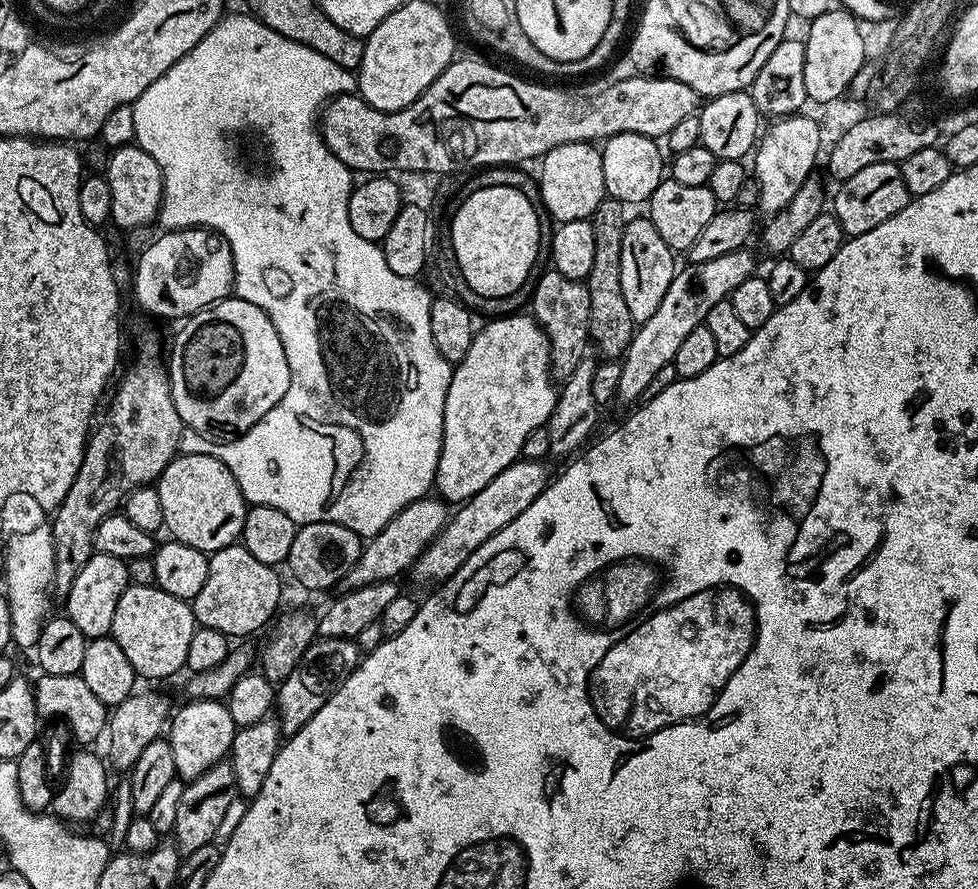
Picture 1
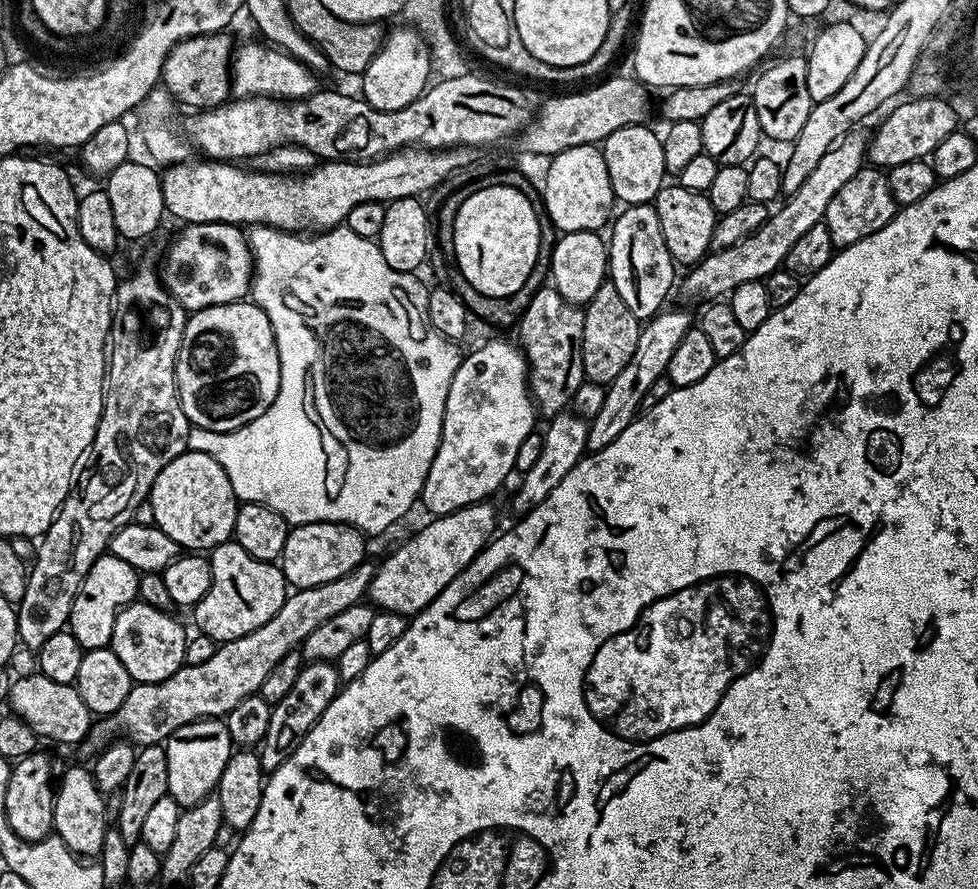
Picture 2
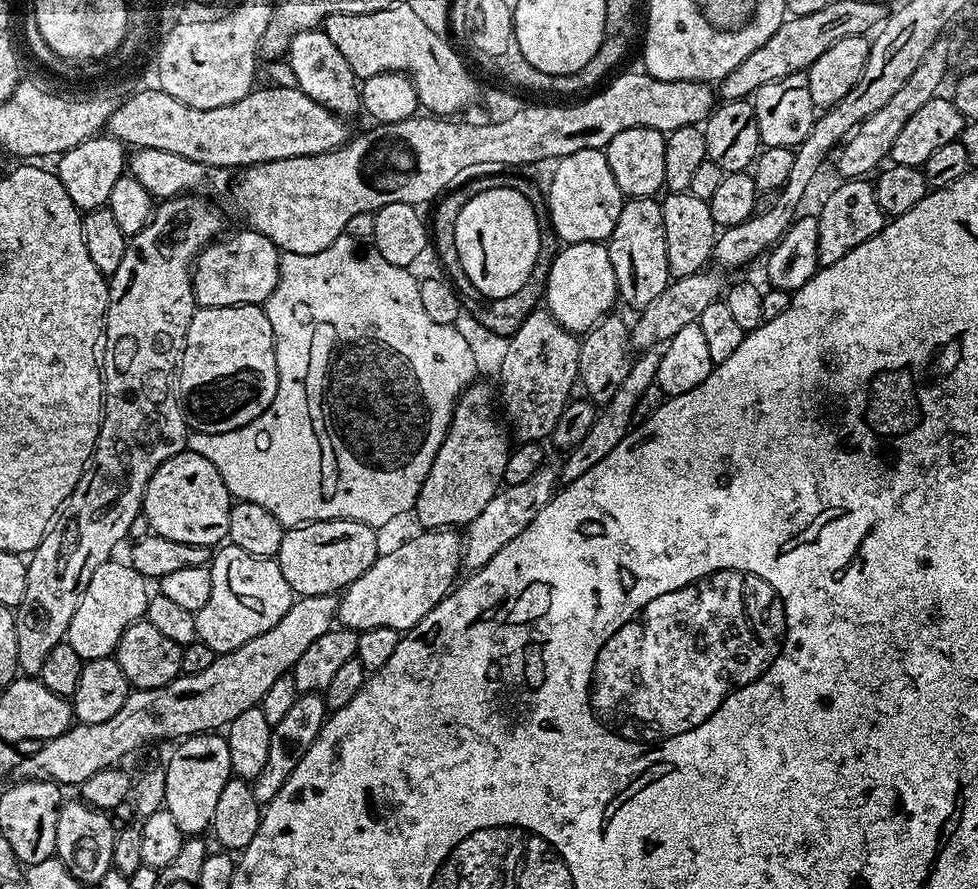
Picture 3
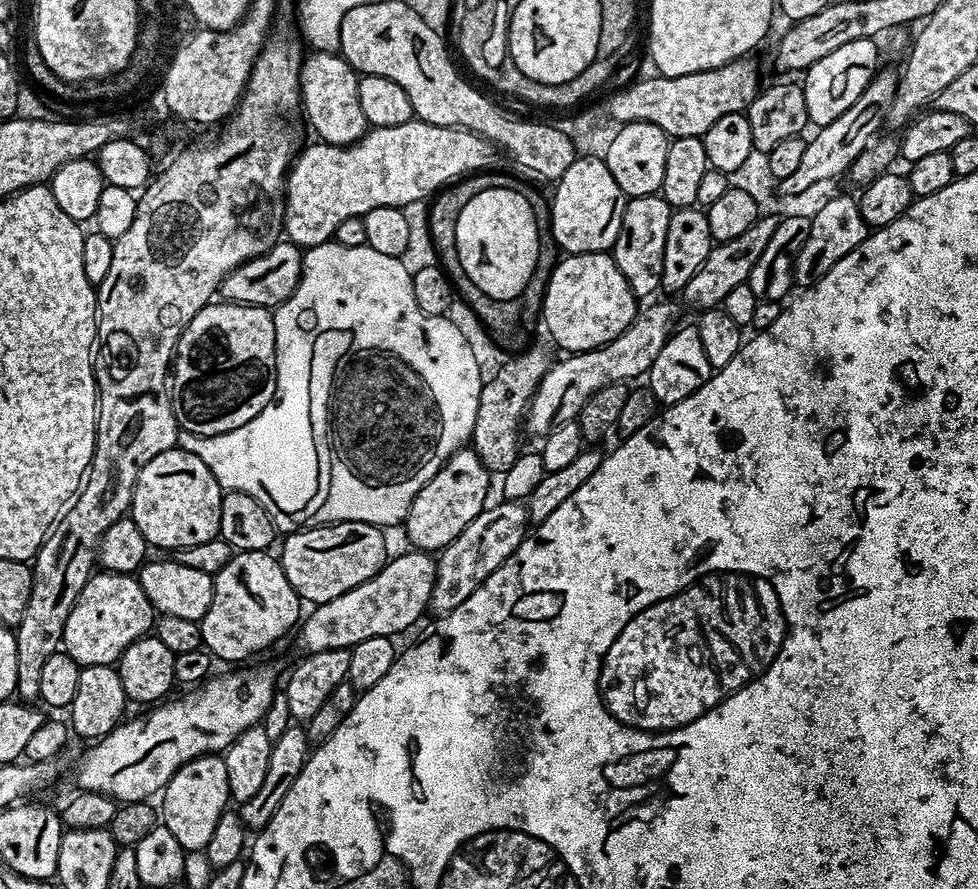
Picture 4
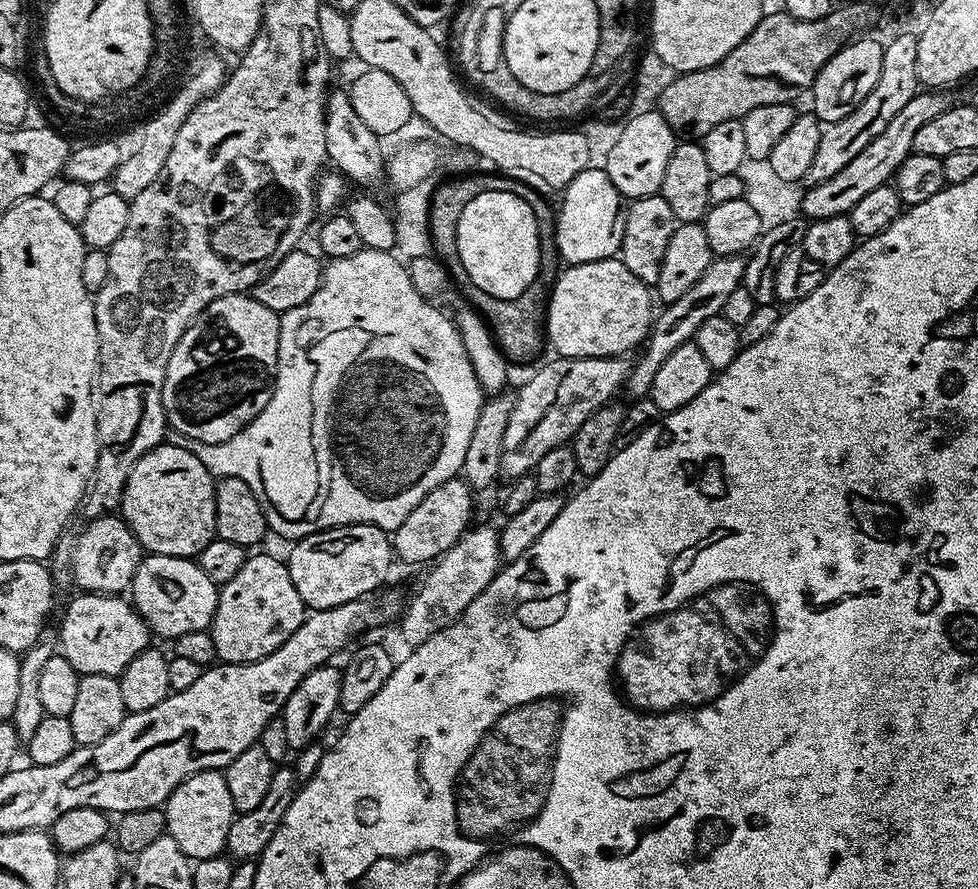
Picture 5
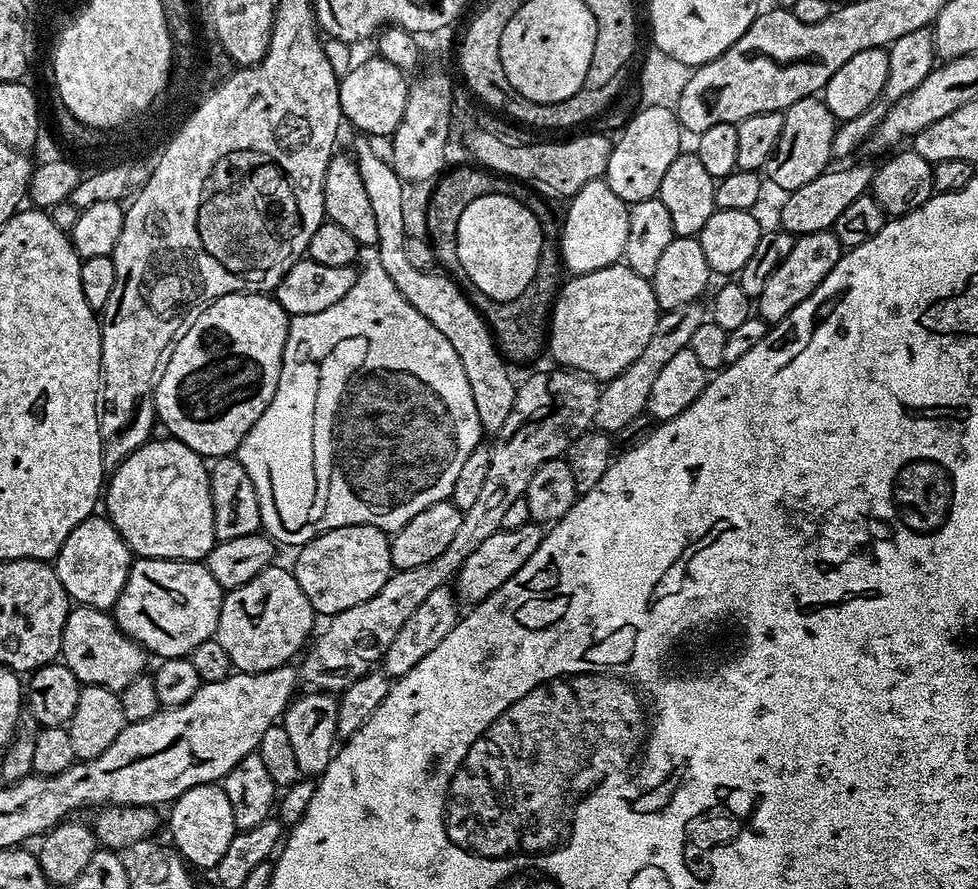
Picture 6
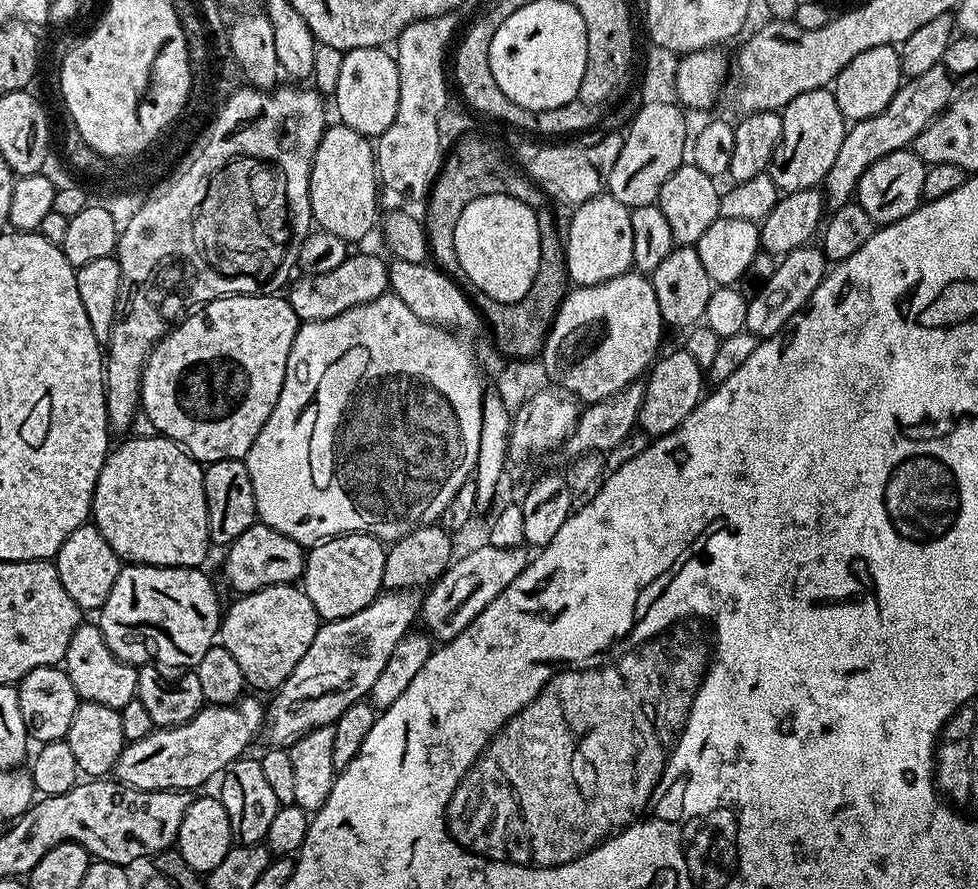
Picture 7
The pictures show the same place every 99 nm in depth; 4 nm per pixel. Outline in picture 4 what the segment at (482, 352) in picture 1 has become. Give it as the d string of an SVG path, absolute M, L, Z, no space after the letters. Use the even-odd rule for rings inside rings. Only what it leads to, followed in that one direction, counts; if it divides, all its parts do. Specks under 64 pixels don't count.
M468 446L458 449L413 498L402 525L403 531L408 531L408 540L412 543L409 545L421 552L436 554L454 542L454 538L458 538L489 503L488 479L488 467L480 461L478 454Z

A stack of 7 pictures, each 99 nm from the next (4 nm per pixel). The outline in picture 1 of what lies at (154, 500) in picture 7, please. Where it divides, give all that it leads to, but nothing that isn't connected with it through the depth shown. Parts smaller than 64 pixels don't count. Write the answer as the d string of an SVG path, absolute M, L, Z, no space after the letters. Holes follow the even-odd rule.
M204 450L190 452L189 456L180 454L170 461L154 487L162 502L167 535L186 546L194 546L194 550L211 554L241 539L249 505L234 474L217 456Z

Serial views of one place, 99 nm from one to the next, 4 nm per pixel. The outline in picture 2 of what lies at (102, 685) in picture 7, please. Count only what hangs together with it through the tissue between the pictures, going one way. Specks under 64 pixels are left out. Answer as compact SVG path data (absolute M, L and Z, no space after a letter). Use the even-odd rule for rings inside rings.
M110 554L98 557L94 566L90 566L90 570L74 598L74 606L70 610L70 618L67 623L67 627L74 634L74 638L78 638L78 642L84 649L106 648L111 645L114 622L118 622L118 614L127 604L133 603L139 597L140 578L141 573L136 572L134 566L129 566L128 563L122 562L122 558L114 558Z

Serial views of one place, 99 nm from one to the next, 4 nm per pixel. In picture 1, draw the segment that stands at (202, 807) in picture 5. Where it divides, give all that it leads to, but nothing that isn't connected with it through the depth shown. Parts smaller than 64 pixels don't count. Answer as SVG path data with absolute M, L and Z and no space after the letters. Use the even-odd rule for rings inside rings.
M192 698L187 702L189 704L182 705L177 712L175 709L166 732L166 739L172 744L174 752L176 775L185 782L198 778L198 774L210 770L210 766L231 753L237 729L234 718L230 718L227 703L199 698Z

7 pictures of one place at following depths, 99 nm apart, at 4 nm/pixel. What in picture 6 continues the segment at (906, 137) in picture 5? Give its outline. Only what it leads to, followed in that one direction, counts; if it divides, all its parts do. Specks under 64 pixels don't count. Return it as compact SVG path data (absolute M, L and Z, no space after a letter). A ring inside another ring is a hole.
M852 164L849 168L836 168L823 172L818 178L806 182L806 186L798 186L798 190L784 196L781 208L780 228L793 236L805 236L815 232L827 232L838 222L838 214L854 202L854 198L865 195L871 189L874 175L873 165Z

